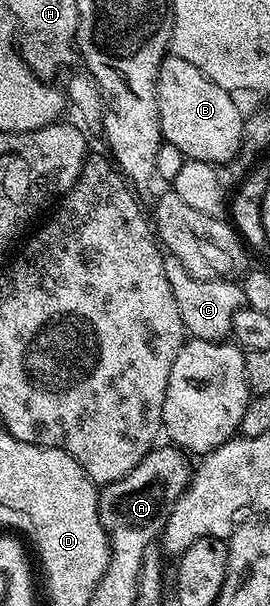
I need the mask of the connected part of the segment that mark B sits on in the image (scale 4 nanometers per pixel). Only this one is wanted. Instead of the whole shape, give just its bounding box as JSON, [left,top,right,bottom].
[156,54,244,166]

